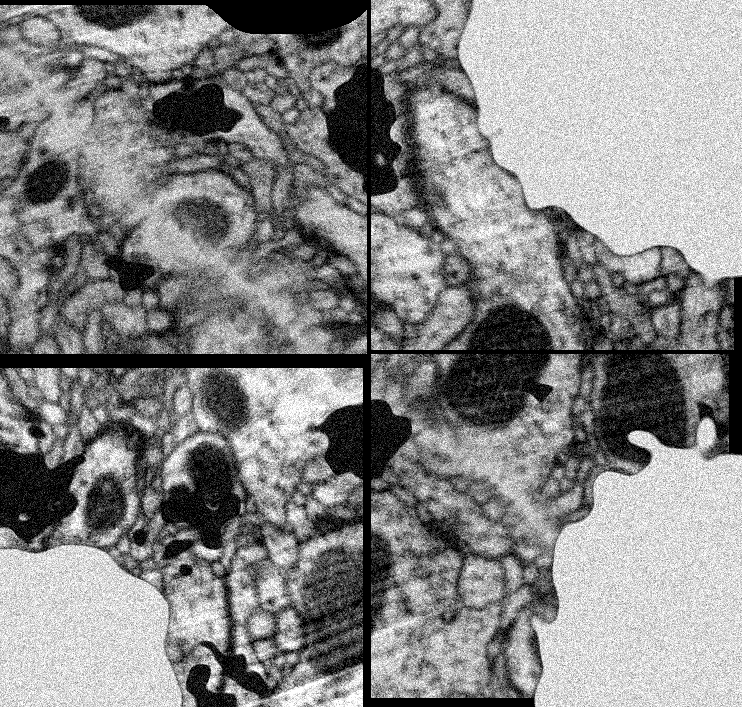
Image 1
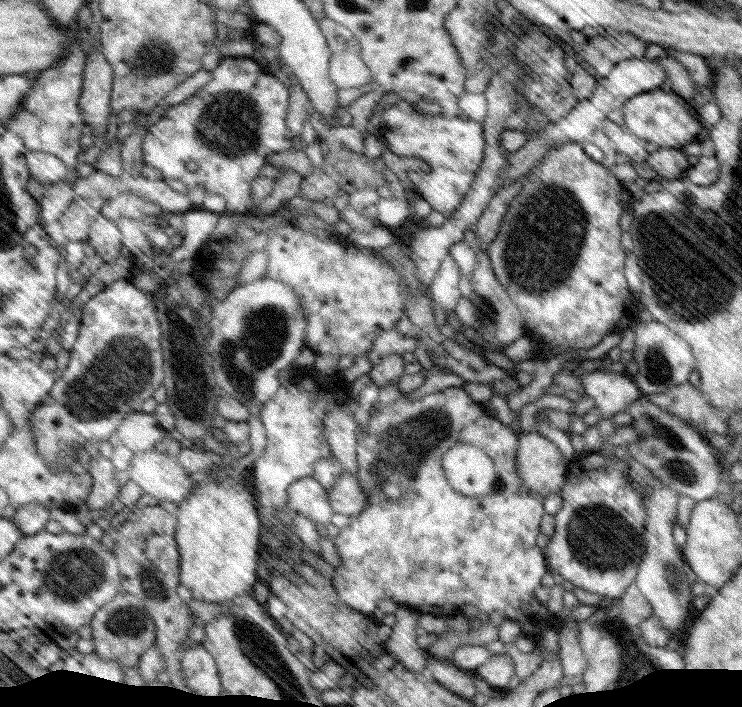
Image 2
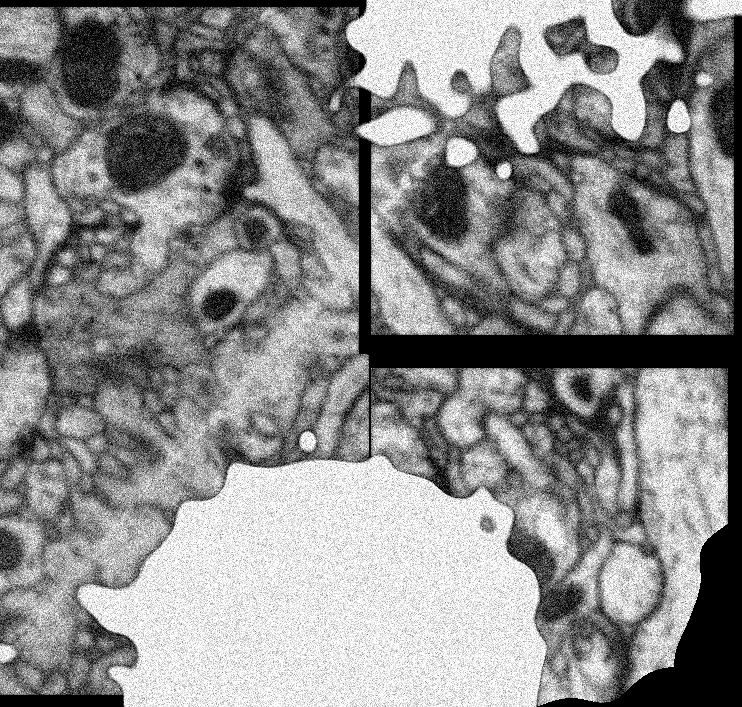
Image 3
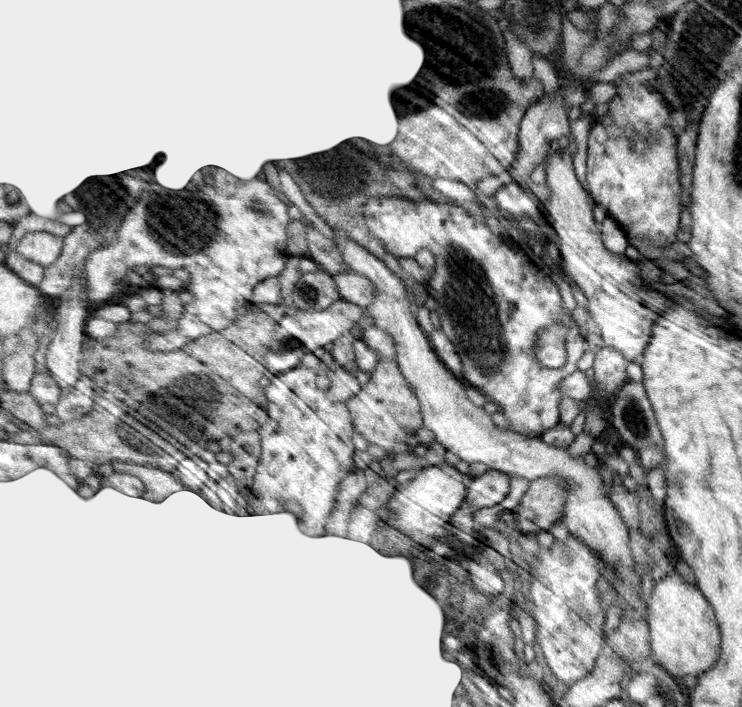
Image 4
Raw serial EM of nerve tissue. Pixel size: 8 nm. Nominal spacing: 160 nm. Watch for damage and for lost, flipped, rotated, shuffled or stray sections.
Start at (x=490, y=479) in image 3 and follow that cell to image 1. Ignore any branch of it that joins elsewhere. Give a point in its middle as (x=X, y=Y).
(x=480, y=585)

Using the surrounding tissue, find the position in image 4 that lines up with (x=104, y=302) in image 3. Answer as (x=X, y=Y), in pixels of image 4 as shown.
(x=145, y=355)

